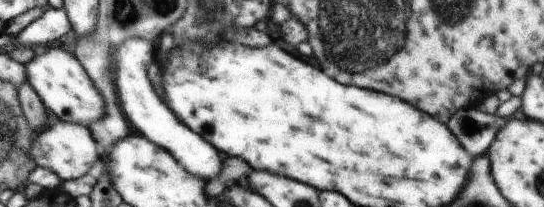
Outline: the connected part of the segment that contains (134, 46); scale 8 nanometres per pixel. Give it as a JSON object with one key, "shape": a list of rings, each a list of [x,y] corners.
{"shape":[[[129,39],[113,51],[113,61],[117,66],[116,87],[120,105],[130,124],[134,125],[139,134],[171,151],[173,157],[177,157],[177,161],[189,173],[201,177],[205,183],[211,181],[221,171],[223,159],[209,143],[205,143],[205,139],[201,139],[198,133],[187,127],[177,116],[175,117],[175,112],[157,95],[155,85],[147,73],[149,63],[157,62],[155,51],[155,45],[147,39]]]}

